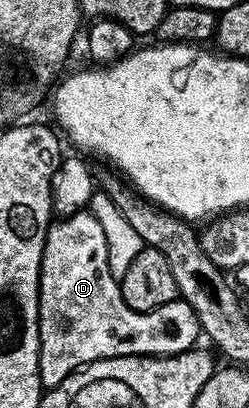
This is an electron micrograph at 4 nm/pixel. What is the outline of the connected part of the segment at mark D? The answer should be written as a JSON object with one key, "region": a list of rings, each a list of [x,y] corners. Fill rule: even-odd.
{"region":[[[89,211],[73,213],[67,217],[58,217],[46,232],[46,242],[44,243],[44,255],[40,263],[40,315],[38,316],[38,326],[40,327],[40,351],[38,352],[38,374],[46,389],[51,389],[59,385],[64,378],[71,373],[78,372],[84,365],[91,365],[94,361],[101,361],[103,357],[170,357],[173,353],[184,353],[188,349],[195,348],[197,337],[200,337],[196,311],[188,302],[181,299],[172,303],[164,303],[164,307],[156,307],[147,313],[132,311],[128,303],[124,303],[122,298],[122,286],[120,281],[113,277],[109,270],[109,264],[104,260],[104,251],[108,247],[105,239],[104,229],[100,225],[100,220],[96,219]]]}

